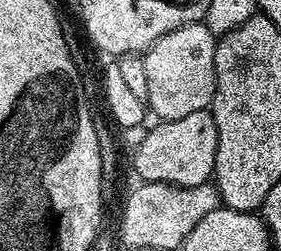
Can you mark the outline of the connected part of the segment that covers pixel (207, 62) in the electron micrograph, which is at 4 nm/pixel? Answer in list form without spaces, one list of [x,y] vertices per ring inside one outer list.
[[[204,21],[192,22],[186,26],[175,28],[175,32],[167,32],[143,57],[147,68],[147,106],[161,120],[179,120],[179,116],[188,116],[191,112],[209,110],[213,105],[213,94],[217,91],[215,76],[215,48],[217,38],[209,31]]]

